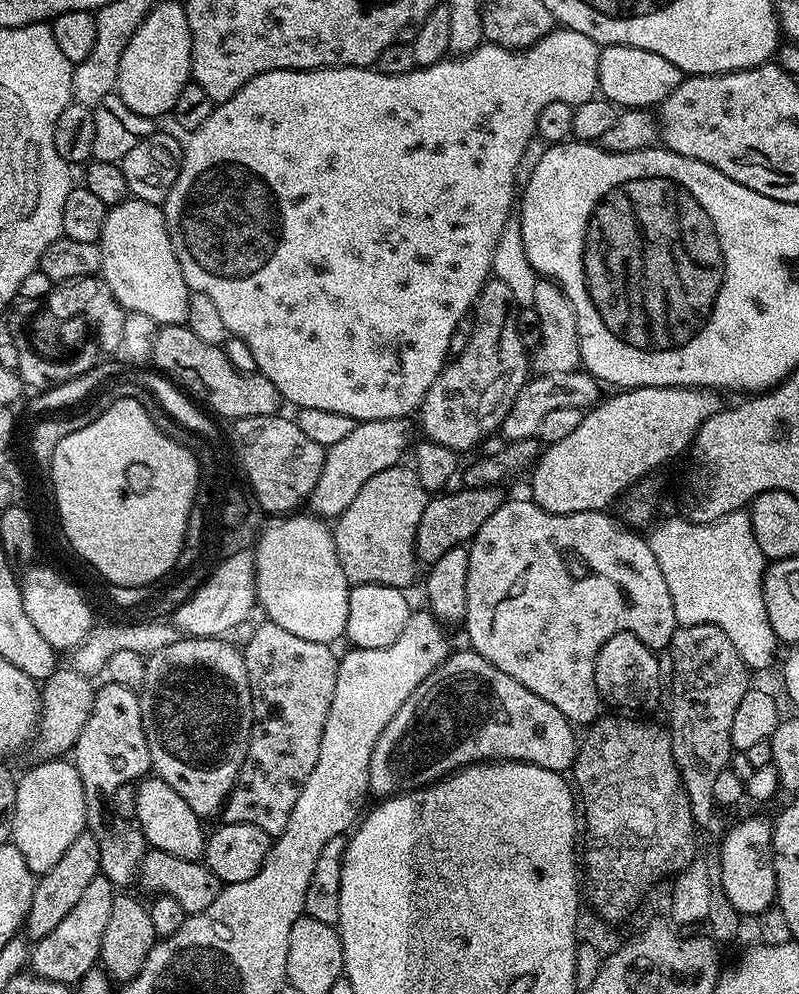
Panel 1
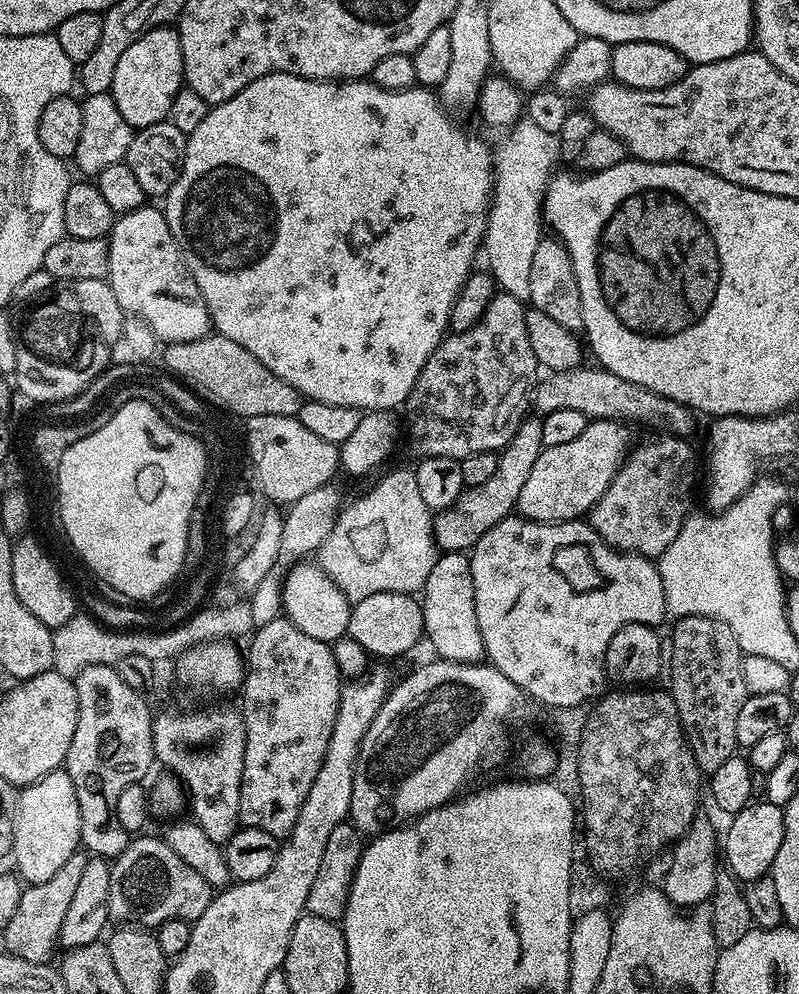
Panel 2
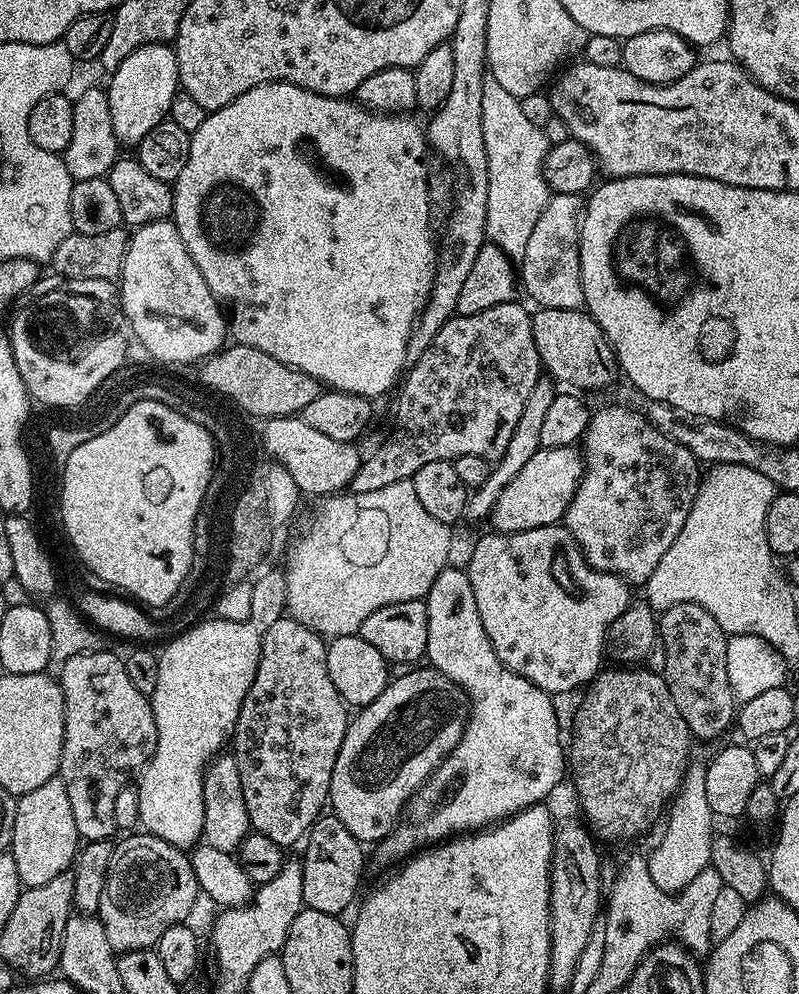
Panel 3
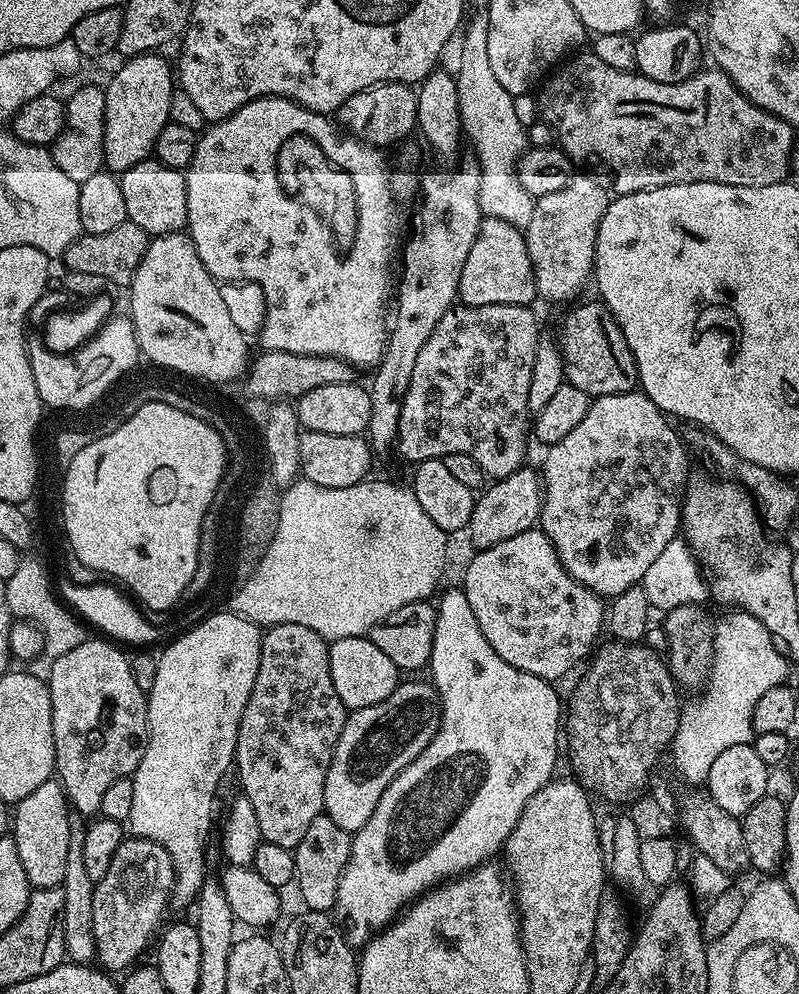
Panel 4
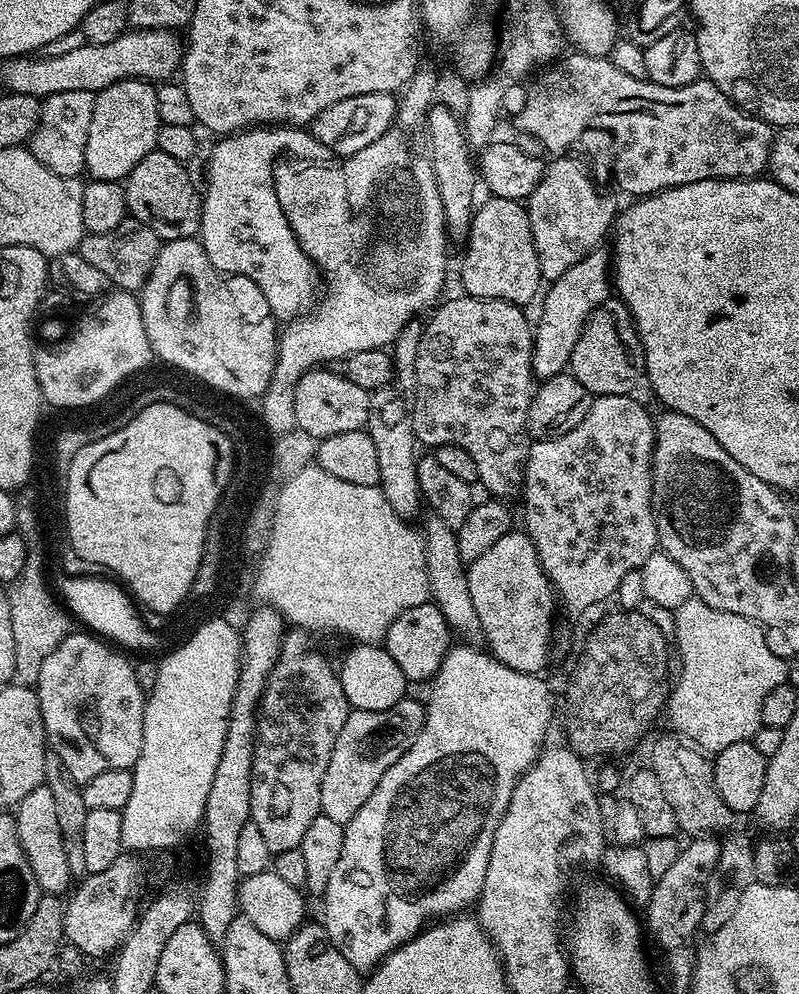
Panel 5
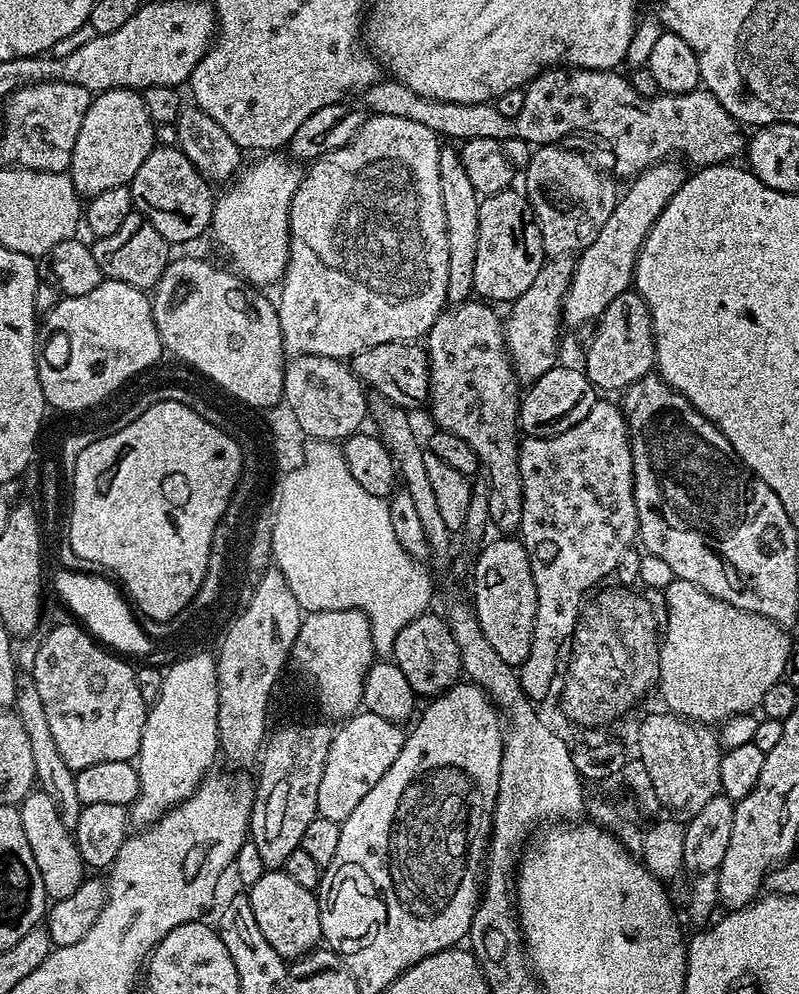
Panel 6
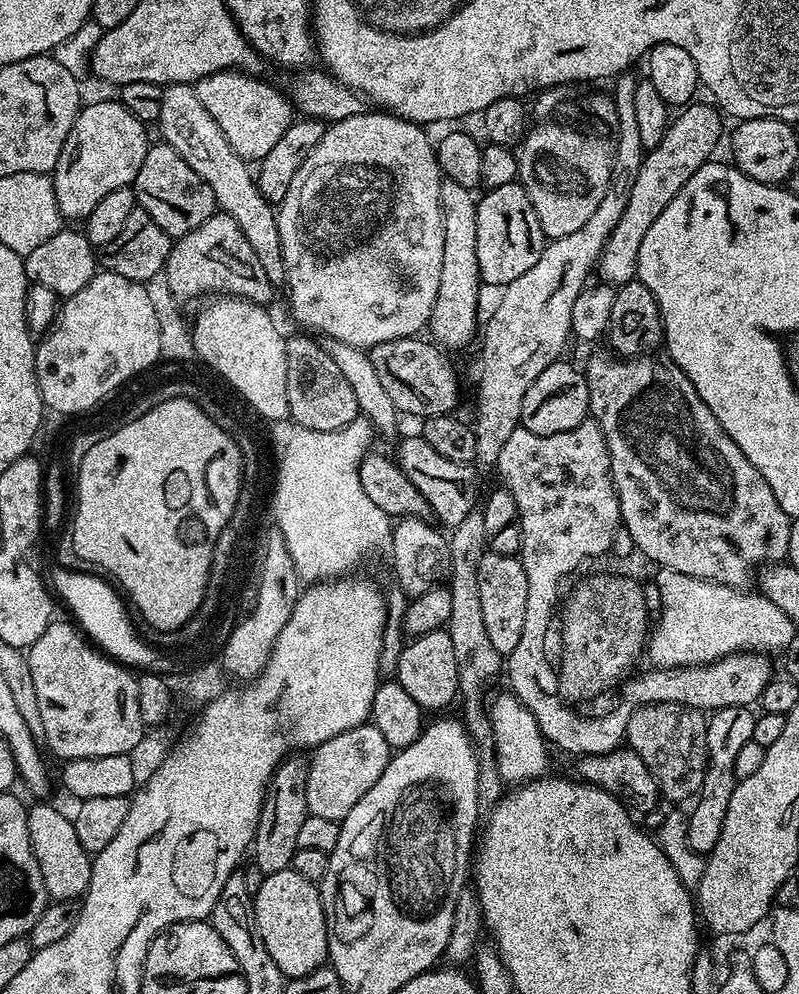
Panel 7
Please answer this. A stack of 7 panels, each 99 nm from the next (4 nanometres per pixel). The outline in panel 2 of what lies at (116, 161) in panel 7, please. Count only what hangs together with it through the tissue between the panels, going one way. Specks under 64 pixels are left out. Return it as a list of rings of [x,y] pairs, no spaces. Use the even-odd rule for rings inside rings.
[[[165,26],[142,34],[142,38],[126,46],[126,54],[114,66],[110,91],[122,118],[126,118],[133,130],[139,130],[168,120],[170,106],[183,84],[180,34],[175,27]]]

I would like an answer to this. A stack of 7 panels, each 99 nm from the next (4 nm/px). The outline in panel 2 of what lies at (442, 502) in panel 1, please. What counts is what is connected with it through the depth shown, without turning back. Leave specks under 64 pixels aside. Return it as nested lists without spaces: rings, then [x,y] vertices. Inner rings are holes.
[[[529,415],[518,426],[514,438],[498,453],[498,466],[494,466],[494,474],[482,482],[482,486],[465,488],[464,493],[450,506],[432,517],[432,533],[437,549],[441,553],[467,553],[490,530],[490,526],[498,526],[498,522],[516,512],[518,494],[522,494],[522,486],[534,462],[538,462],[538,454],[545,448],[542,442],[542,419],[539,415]]]

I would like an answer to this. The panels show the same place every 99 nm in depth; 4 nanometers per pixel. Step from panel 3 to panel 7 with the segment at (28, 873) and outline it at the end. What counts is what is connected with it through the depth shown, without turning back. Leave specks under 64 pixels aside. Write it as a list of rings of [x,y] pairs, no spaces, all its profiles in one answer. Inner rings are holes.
[[[36,802],[28,808],[28,829],[30,830],[30,846],[34,850],[34,858],[38,858],[38,870],[42,870],[42,882],[46,882],[49,901],[79,901],[90,886],[93,857],[78,842],[78,834],[74,834],[72,816],[59,812],[48,802]]]

